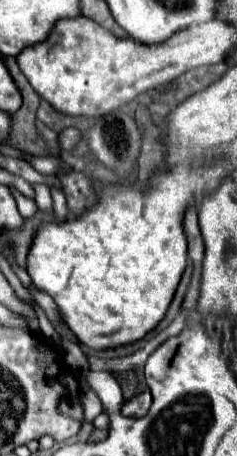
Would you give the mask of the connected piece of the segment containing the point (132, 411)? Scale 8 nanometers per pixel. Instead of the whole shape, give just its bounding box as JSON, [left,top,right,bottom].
[122,399,152,417]

